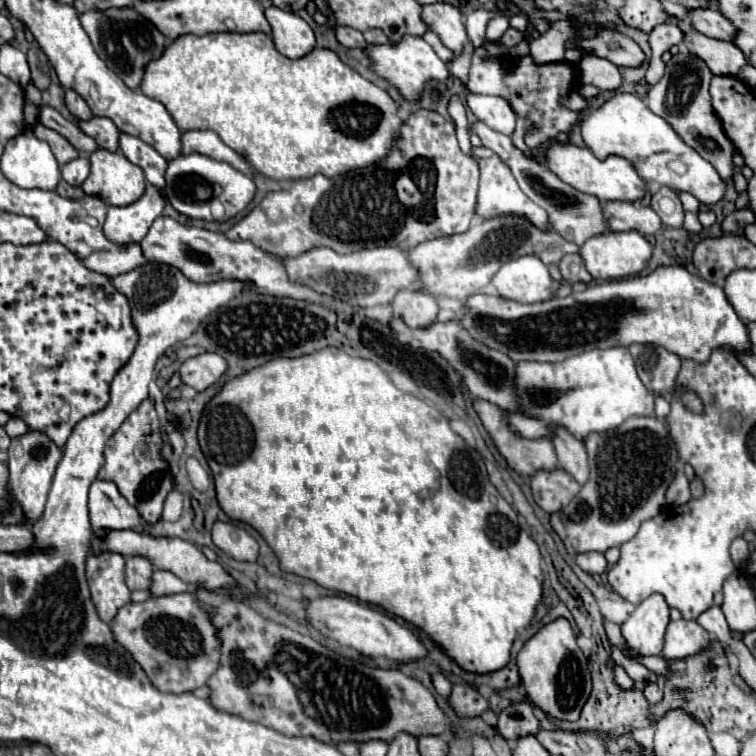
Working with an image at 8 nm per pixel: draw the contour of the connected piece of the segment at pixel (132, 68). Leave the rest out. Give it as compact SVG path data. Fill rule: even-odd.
M134 9L88 11L80 15L80 21L96 53L100 53L108 69L112 69L130 89L140 87L146 65L154 59L160 59L166 49L166 37L150 21L144 21L144 17L140 17Z

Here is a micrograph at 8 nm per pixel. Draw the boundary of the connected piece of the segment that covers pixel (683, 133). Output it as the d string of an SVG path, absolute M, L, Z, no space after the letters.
M684 55L684 63L682 63L682 73L666 73L656 85L652 85L648 89L648 109L656 115L660 115L662 119L666 119L672 129L678 133L678 137L690 145L692 149L696 149L704 159L708 159L710 163L716 165L720 177L728 179L732 177L732 153L734 153L734 145L732 141L726 137L712 101L710 101L710 79L712 73L710 69L704 65L704 61L692 57L692 55Z

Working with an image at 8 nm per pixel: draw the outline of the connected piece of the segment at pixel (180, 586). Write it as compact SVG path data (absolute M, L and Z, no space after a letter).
M156 569L152 573L152 581L150 581L148 591L152 595L172 595L172 593L184 593L184 591L188 591L188 585L184 581L180 581L174 573Z

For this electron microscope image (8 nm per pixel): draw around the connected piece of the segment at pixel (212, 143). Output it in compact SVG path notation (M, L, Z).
M194 129L194 131L182 131L180 135L180 155L190 155L190 153L202 153L208 155L212 159L218 161L228 161L230 165L236 165L236 169L240 169L242 173L248 173L250 177L256 173L246 161L244 157L240 157L236 151L232 151L228 145L222 143L222 139L212 133L212 131L204 131L204 129Z

